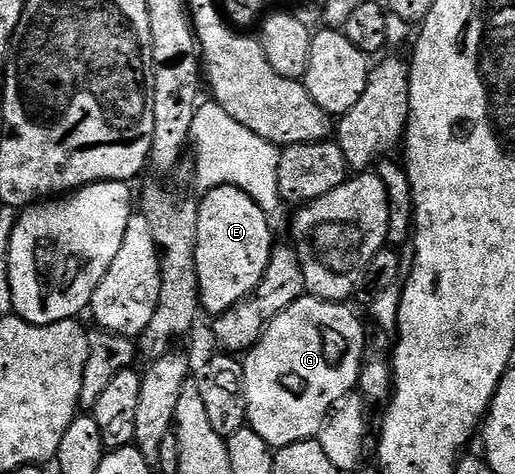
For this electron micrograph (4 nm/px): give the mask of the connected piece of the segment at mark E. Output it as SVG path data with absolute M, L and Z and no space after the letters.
M218 187L202 195L202 204L196 207L196 273L198 298L203 312L211 311L217 317L232 309L246 295L256 290L270 264L272 242L268 215L258 203L240 188Z

